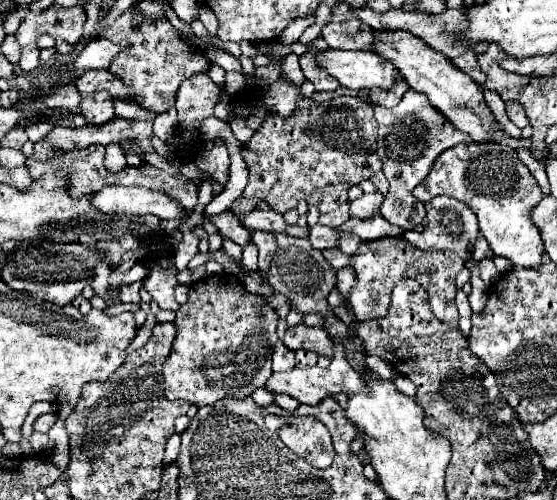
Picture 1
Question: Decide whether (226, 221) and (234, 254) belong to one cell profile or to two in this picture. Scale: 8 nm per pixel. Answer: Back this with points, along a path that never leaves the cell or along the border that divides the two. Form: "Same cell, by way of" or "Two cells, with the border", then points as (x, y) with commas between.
Two cells, with the border (223, 237), (232, 240), (233, 242), (235, 242), (235, 244), (238, 244), (242, 249)

